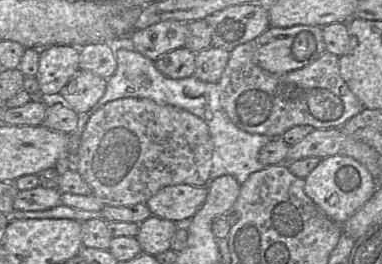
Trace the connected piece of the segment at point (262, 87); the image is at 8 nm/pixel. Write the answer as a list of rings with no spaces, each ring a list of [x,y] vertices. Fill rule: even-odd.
[[[249,41],[230,51],[217,84],[221,107],[229,120],[248,133],[271,139],[282,138],[294,126],[339,128],[365,109],[341,77],[339,57],[327,51],[301,69],[274,74],[258,65],[254,41]]]

